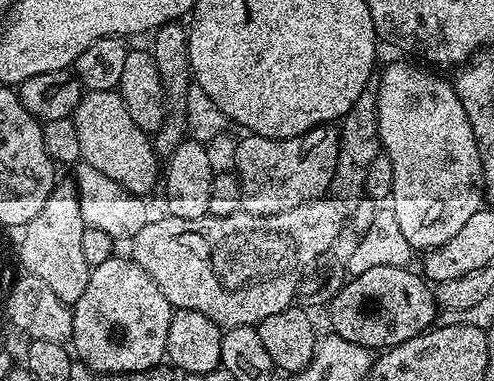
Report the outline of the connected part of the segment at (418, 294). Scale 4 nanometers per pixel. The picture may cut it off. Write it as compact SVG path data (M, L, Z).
M398 265L372 267L370 271L354 274L329 303L330 332L372 351L391 349L427 332L437 321L435 291L418 272L409 270Z

